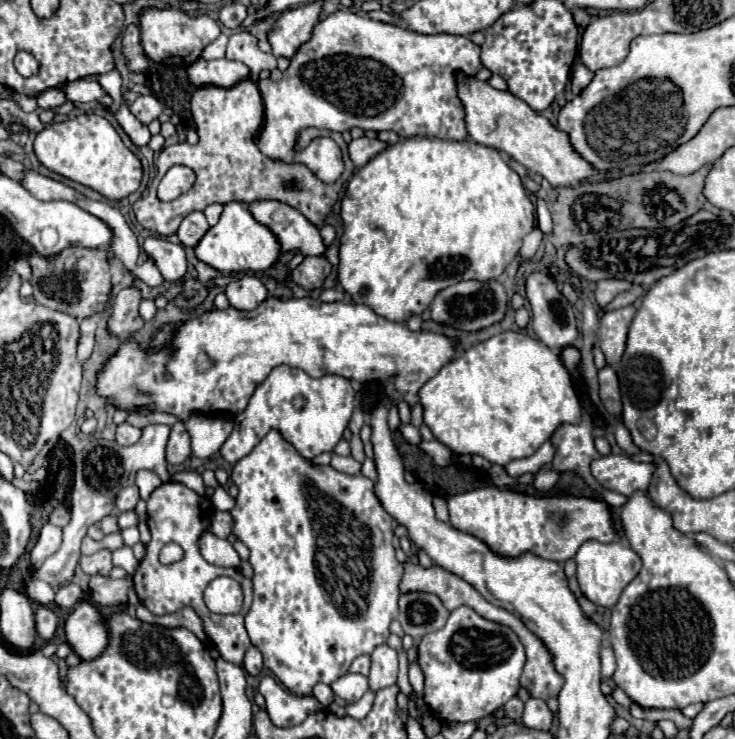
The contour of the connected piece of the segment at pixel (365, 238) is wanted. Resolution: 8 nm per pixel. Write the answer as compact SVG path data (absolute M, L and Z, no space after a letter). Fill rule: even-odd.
M408 138L400 140L392 146L388 146L384 152L374 156L366 166L362 166L354 178L350 180L344 200L342 200L342 222L344 222L344 234L340 238L340 264L338 264L338 284L352 296L354 304L366 304L376 314L392 320L392 322L406 322L412 316L420 316L434 296L444 290L446 286L452 286L462 280L492 280L498 278L506 266L514 260L514 256L522 248L522 238L532 232L534 228L534 206L520 182L520 176L506 164L506 160L500 156L498 150L486 148L476 142L454 142L454 140L438 140L438 138Z

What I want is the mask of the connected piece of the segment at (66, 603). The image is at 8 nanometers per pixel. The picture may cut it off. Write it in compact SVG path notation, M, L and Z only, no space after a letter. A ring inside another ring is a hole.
M68 582L68 584L62 584L58 588L54 602L56 602L56 606L70 610L80 600L80 596L82 596L82 588L78 584L74 584L74 582Z

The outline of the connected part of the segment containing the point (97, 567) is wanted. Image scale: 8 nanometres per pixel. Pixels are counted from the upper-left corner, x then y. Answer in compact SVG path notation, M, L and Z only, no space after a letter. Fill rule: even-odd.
M100 550L90 556L80 556L80 566L90 576L94 576L94 574L108 576L112 570L112 554L108 550Z

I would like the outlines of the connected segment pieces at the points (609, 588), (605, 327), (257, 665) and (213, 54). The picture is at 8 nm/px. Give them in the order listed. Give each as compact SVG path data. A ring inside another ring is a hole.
M588 540L576 552L576 566L578 566L576 578L578 578L582 594L596 606L612 608L616 600L620 598L620 592L640 572L640 556L636 556L636 552L632 552L632 548L620 540L614 540L608 544L602 544L598 540Z
M626 306L620 310L608 310L604 312L602 320L600 320L600 348L606 356L606 362L612 366L616 362L620 362L624 348L626 348L626 334L628 334L628 326L632 322L636 314L634 306Z
M248 648L246 656L244 656L244 670L250 676L258 676L262 672L262 656L258 648Z
M220 34L212 44L208 44L202 52L202 58L204 60L214 60L214 58L224 58L224 52L226 52L226 44L228 44L228 36L226 34Z

